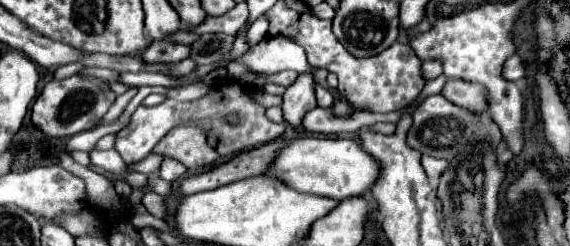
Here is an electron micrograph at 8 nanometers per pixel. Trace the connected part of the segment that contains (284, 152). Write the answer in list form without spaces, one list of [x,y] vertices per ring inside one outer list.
[[[298,137],[280,149],[276,161],[272,161],[272,169],[268,169],[266,175],[292,185],[292,189],[300,189],[302,193],[332,197],[340,203],[342,199],[362,195],[372,187],[378,177],[378,163],[352,139]]]

